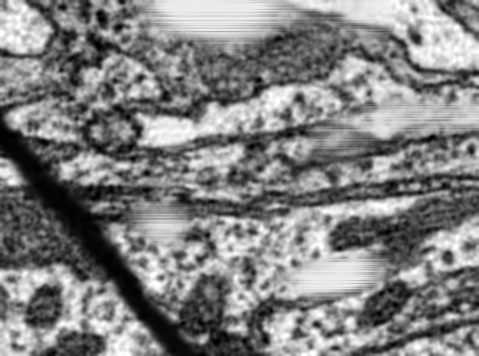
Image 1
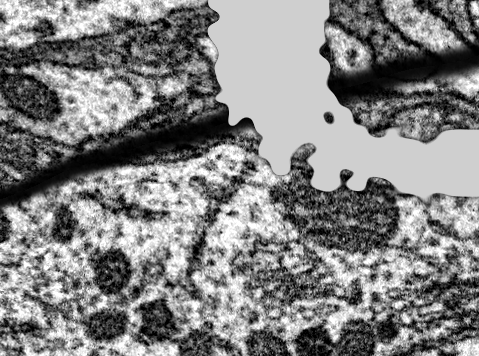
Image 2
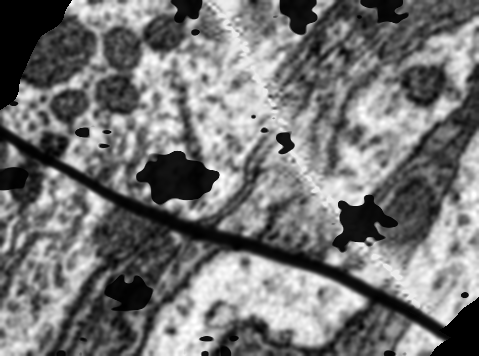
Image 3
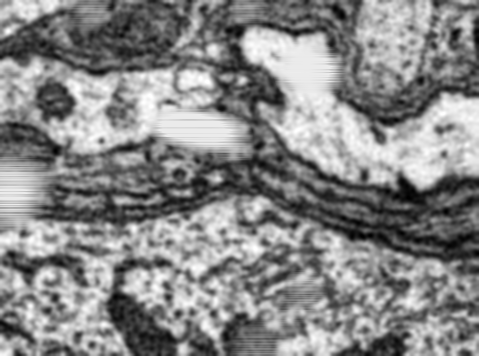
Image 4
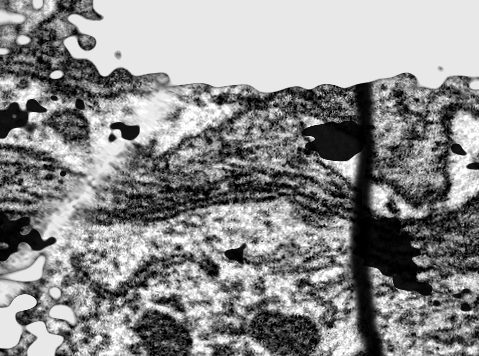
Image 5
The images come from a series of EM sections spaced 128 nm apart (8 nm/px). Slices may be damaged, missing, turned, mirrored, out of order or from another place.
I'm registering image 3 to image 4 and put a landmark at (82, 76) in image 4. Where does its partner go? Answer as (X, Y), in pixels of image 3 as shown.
(406, 125)

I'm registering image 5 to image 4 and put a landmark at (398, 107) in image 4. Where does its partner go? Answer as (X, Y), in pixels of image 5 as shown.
(382, 100)

